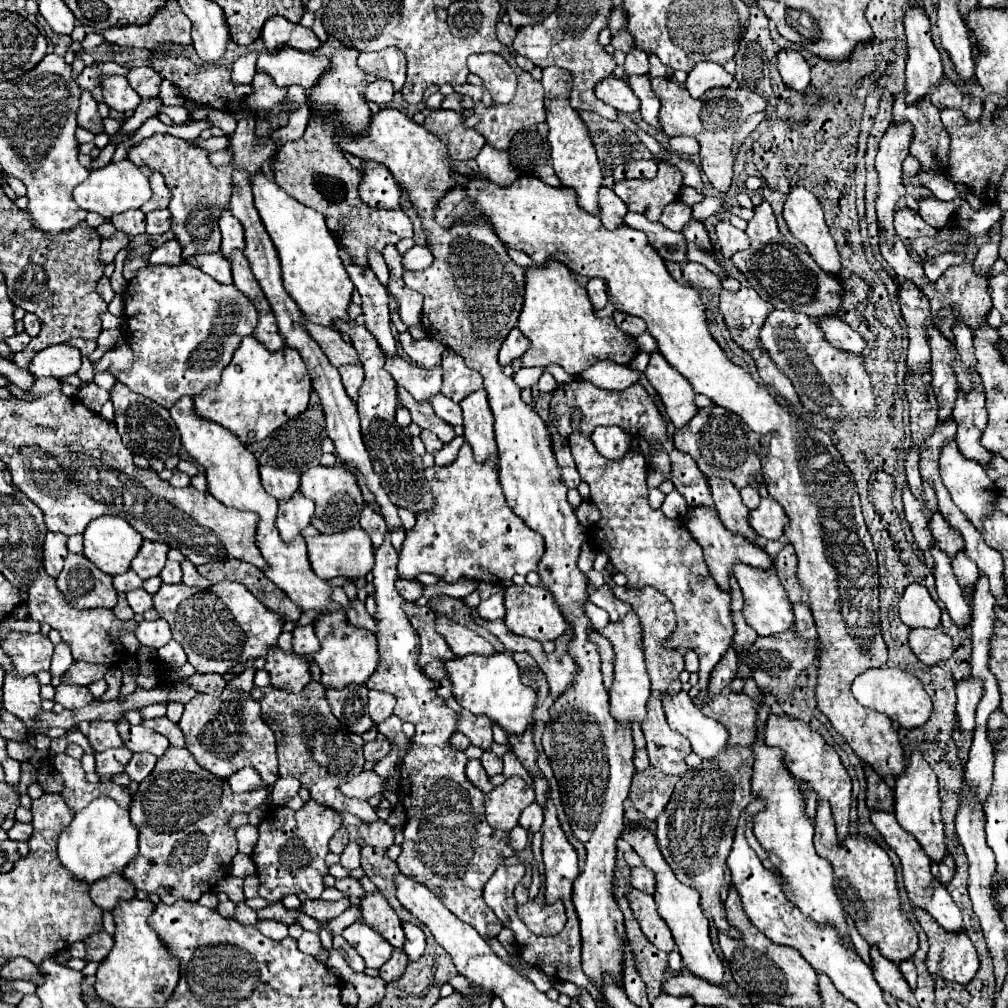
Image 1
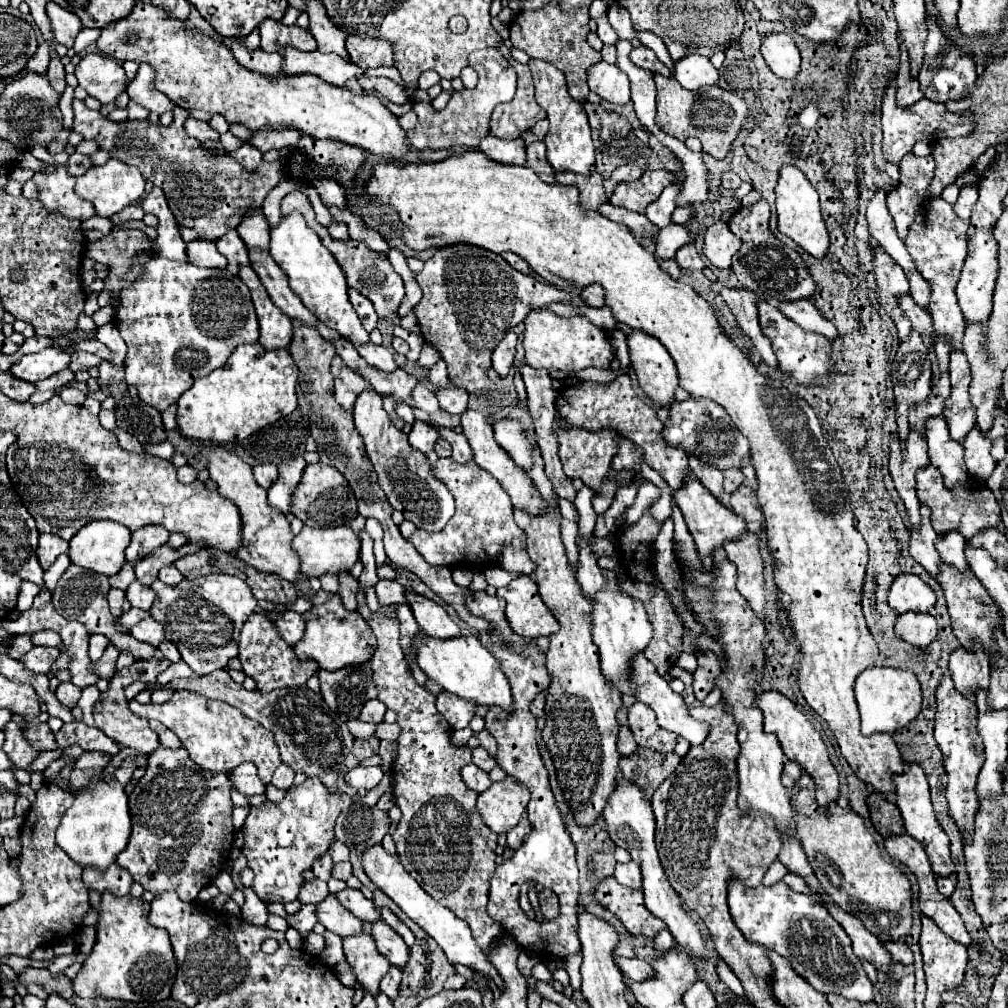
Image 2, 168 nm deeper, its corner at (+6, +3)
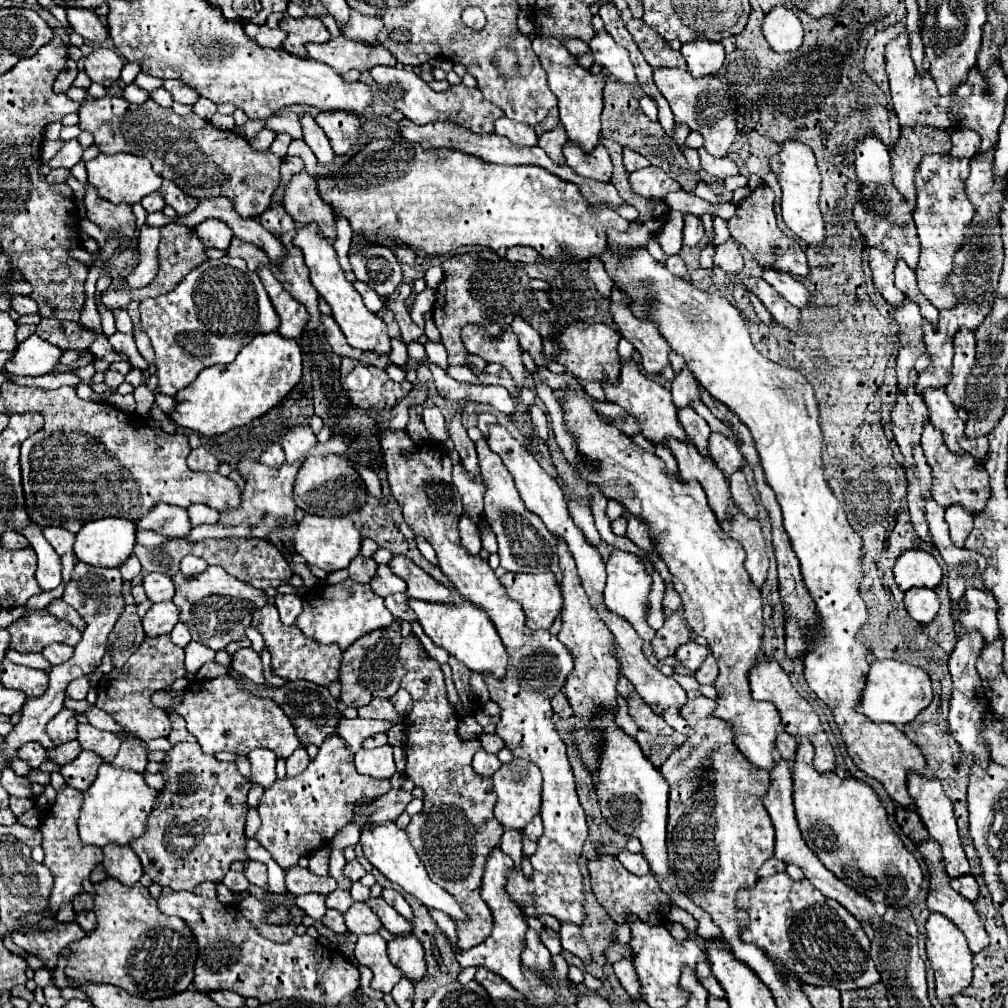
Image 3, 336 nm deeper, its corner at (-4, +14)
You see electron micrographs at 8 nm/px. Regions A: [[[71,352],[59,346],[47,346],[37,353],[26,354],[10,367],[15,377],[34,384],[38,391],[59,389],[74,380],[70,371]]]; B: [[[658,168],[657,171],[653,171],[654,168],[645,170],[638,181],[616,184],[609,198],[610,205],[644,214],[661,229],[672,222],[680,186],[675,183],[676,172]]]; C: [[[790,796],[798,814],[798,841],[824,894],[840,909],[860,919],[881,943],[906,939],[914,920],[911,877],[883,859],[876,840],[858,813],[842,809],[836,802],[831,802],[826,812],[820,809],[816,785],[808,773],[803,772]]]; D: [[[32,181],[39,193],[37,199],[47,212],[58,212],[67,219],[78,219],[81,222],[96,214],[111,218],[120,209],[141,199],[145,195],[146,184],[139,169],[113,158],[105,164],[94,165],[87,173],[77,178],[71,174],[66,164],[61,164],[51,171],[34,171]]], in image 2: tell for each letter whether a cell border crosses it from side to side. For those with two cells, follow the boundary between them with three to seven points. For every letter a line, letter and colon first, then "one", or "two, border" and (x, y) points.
A: two, border (67, 368), (38, 380), (34, 384)
B: two, border (674, 182), (671, 182), (660, 193), (644, 213)
C: one
D: two, border (76, 178), (73, 187), (74, 192), (86, 200), (96, 213)

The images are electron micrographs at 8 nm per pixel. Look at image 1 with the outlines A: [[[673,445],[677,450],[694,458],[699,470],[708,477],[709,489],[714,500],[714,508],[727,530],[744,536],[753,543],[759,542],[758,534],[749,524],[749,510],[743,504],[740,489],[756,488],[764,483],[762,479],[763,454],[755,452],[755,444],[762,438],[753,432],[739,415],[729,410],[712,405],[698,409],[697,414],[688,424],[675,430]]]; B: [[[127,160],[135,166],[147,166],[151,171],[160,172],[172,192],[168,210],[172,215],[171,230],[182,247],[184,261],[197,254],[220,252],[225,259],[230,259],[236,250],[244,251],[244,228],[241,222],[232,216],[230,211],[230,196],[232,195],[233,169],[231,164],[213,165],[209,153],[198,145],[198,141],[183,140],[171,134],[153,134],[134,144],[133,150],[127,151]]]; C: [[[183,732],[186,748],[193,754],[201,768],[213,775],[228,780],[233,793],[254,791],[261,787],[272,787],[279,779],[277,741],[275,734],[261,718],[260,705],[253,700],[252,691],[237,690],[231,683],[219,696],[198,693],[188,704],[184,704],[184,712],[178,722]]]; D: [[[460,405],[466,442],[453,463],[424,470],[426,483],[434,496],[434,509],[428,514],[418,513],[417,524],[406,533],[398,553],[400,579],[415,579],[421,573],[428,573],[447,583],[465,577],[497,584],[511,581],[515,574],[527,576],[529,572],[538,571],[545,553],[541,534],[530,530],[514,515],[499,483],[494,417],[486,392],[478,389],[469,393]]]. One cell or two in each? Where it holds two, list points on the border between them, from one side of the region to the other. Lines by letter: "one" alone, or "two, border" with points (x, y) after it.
A: two, border (708, 477), (718, 476), (726, 478), (739, 489)
B: two, border (229, 211), (223, 210), (217, 217), (217, 227), (221, 234), (220, 250)
C: two, border (228, 779), (237, 769), (252, 766), (265, 785)
D: two, border (466, 440), (476, 460), (490, 459), (496, 466)

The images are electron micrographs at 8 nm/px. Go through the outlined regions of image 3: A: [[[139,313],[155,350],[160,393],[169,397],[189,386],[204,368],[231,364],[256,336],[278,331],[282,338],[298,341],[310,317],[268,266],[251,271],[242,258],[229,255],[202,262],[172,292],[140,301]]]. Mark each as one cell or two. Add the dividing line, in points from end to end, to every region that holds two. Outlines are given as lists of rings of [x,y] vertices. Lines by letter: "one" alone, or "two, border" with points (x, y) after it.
A: two, border (256, 271), (280, 321), (278, 330)

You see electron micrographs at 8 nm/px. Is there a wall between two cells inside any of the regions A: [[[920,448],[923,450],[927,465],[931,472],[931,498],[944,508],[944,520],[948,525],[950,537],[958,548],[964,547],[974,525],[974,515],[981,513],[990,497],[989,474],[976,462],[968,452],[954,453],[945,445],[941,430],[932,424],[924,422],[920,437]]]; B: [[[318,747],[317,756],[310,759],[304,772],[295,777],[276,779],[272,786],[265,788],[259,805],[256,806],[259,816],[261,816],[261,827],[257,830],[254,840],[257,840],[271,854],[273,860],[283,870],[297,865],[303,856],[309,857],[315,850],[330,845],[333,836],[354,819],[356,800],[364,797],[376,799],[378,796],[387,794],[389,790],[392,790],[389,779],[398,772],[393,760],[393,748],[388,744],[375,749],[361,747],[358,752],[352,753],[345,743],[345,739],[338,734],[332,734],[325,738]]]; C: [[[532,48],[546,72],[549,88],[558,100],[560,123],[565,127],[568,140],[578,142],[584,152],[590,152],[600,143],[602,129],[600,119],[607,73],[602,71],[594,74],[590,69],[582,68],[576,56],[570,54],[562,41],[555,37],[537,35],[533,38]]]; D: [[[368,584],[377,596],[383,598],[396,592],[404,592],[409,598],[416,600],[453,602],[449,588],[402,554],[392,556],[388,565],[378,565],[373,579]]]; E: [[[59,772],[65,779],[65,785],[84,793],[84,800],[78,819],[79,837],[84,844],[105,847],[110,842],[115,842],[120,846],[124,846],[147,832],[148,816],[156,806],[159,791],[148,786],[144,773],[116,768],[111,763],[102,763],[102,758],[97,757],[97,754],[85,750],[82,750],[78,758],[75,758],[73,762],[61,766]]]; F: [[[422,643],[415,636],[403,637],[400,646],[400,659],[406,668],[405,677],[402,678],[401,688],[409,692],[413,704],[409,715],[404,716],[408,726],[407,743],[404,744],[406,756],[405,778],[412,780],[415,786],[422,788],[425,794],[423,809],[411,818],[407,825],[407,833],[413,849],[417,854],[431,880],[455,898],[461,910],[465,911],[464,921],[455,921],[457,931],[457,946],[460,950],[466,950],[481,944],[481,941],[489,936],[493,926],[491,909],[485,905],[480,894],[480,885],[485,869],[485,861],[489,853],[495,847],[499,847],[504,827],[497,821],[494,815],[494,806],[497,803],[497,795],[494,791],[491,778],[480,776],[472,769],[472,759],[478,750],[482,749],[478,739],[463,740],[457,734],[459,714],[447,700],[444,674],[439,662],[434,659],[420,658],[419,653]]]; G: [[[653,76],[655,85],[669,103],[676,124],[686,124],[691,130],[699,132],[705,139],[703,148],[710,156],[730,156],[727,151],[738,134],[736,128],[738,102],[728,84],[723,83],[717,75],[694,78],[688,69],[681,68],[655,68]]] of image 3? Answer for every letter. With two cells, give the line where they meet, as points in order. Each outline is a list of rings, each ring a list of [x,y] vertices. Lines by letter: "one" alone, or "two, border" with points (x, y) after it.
A: two, border (944, 509), (948, 505), (957, 503), (965, 507), (973, 515)
B: two, border (354, 753), (353, 764), (359, 773), (372, 777), (386, 777), (388, 779)
C: one
D: two, border (388, 565), (405, 583), (406, 592)
E: two, border (101, 762), (98, 765), (96, 776), (90, 786), (83, 792)
F: one
G: one

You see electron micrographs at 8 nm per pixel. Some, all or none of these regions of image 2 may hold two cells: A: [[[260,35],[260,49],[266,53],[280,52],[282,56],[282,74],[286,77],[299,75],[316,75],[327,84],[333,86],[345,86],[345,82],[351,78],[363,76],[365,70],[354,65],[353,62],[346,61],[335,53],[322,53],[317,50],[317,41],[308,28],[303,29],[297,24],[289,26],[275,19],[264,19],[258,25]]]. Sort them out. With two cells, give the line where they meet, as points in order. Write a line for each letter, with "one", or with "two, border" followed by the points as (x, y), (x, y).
A: two, border (316, 50), (306, 51), (294, 46), (284, 45), (280, 51)

